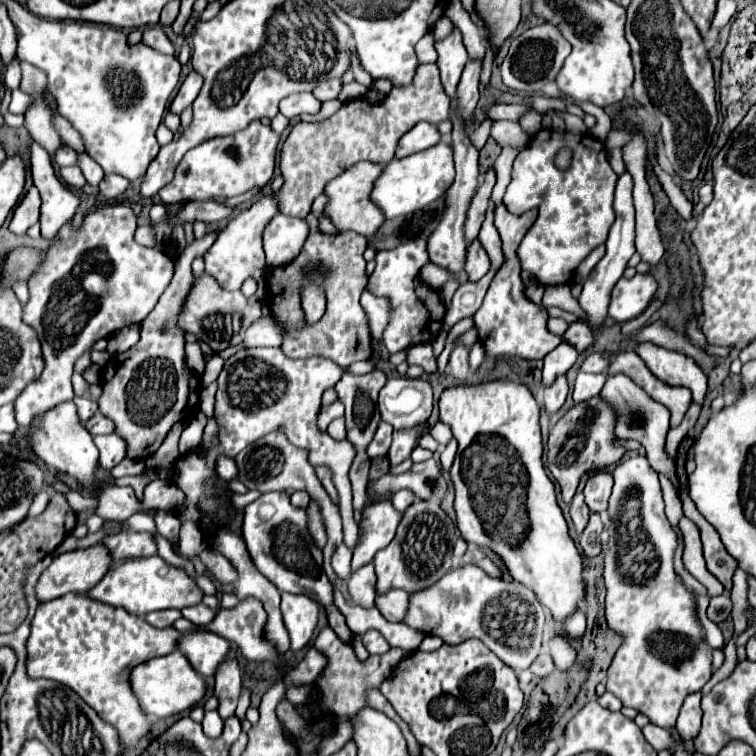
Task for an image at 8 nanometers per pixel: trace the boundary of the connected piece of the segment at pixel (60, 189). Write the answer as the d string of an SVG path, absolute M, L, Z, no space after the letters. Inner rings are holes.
M35 141L29 143L29 165L33 185L41 195L41 237L53 239L61 225L73 219L79 209L79 197L63 187L53 171L49 153Z

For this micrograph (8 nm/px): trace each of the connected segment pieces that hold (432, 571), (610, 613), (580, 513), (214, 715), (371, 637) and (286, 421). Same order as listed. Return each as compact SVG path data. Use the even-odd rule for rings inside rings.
M435 499L415 501L403 513L393 541L373 557L373 565L377 571L377 591L385 593L391 587L399 587L407 593L413 593L417 589L433 585L433 581L441 579L451 569L453 541L455 523L447 517L441 505Z
M631 457L627 461L621 461L615 471L613 471L613 479L615 479L615 485L613 485L613 495L609 499L609 515L611 515L611 527L609 527L609 551L605 555L605 571L603 571L603 577L605 577L605 585L607 585L607 599L605 599L605 607L607 607L607 623L613 631L617 631L619 635L623 635L623 645L619 647L619 651L615 653L615 659L609 667L609 677L607 677L607 691L613 693L615 697L621 699L621 703L625 707L633 707L637 709L639 713L647 715L651 719L653 725L659 725L659 727L675 727L675 721L677 721L677 713L681 709L681 701L693 693L693 691L699 691L709 679L711 679L711 659L707 657L707 651L711 649L707 643L705 643L705 637L701 633L701 625L699 625L699 619L695 617L695 599L693 599L693 593L683 585L683 581L677 577L677 573L673 571L673 553L675 553L675 547L677 547L677 535L675 531L671 529L665 513L663 513L663 495L661 495L661 485L659 485L659 479L657 479L657 473L651 469L651 465L647 465L649 461L645 457Z
M577 493L577 495L573 497L573 501L571 501L571 509L569 509L569 515L571 515L573 525L575 525L575 529L577 529L577 535L579 535L579 533L585 529L587 521L589 521L589 509L587 509L587 505L585 505L581 493Z
M205 711L205 717L203 717L201 725L203 725L203 731L209 737L219 737L221 729L223 729L223 719L219 717L217 711Z
M375 629L365 631L361 639L363 639L365 649L367 649L371 655L375 655L375 653L385 653L385 651L389 649L389 643L385 641L385 637L383 637L379 631L375 631Z
M245 349L231 355L219 375L219 389L215 395L215 415L219 425L219 439L223 453L235 457L253 441L267 433L281 431L289 437L289 443L301 449L309 449L309 463L313 467L327 465L333 469L333 485L339 493L339 511L343 523L343 542L354 549L358 540L358 526L353 519L352 489L349 485L349 465L353 461L353 445L347 441L335 441L327 433L317 429L317 415L321 409L321 395L333 387L343 375L343 367L323 357L289 359L281 349Z

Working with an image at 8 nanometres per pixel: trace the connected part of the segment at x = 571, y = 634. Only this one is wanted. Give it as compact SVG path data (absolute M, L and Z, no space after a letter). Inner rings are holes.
M577 609L565 623L568 638L573 641L581 639L585 633L586 625L586 615L580 609Z

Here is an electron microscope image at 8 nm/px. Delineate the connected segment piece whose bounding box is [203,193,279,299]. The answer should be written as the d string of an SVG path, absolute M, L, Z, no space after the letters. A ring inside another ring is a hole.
M273 193L267 195L267 197L261 197L249 209L245 209L237 217L233 217L227 223L227 227L219 233L217 241L207 249L207 253L203 255L205 271L217 279L221 289L227 289L227 291L241 289L243 281L247 277L253 277L257 281L257 285L259 285L259 299L267 297L267 279L265 279L267 263L265 263L261 235L263 235L265 225L271 221L271 217L275 213L279 213L279 209L277 209L277 201L275 201Z

